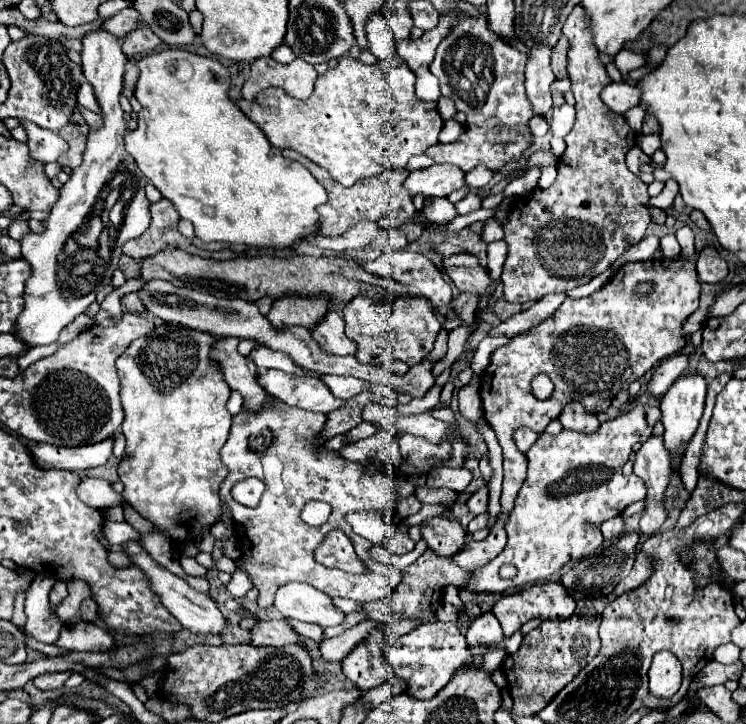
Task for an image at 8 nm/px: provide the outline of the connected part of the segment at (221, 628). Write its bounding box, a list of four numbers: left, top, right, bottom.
[123,542,227,636]

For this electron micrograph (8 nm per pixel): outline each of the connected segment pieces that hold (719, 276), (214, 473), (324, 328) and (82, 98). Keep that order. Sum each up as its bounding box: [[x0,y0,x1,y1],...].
[[697,246,727,284],[115,322,233,542],[311,308,357,356],[77,82,99,114]]

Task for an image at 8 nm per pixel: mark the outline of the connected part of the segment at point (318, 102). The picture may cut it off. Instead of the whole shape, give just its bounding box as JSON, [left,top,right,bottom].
[235,56,443,186]

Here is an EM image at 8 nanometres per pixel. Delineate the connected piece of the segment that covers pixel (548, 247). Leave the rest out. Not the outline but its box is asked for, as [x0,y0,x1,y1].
[503,6,651,304]

